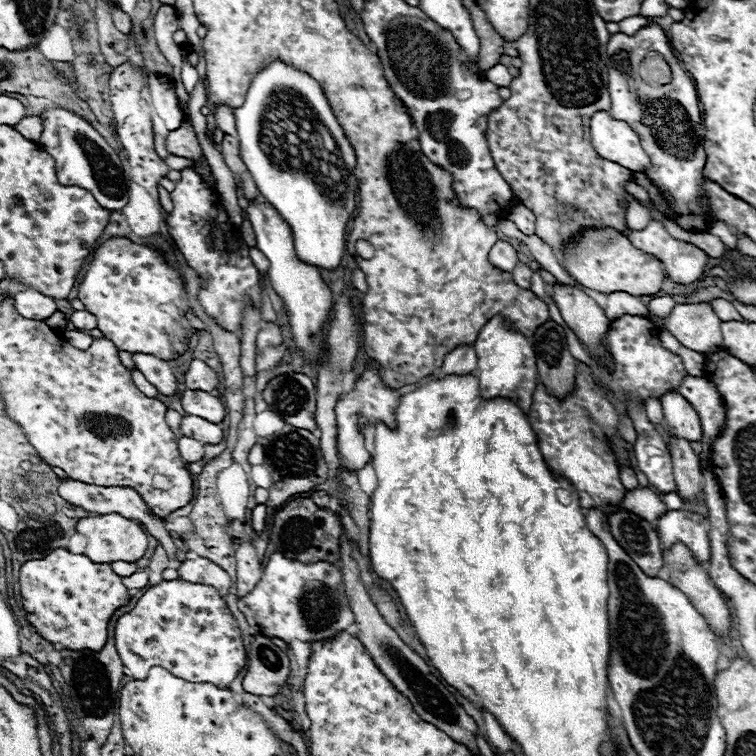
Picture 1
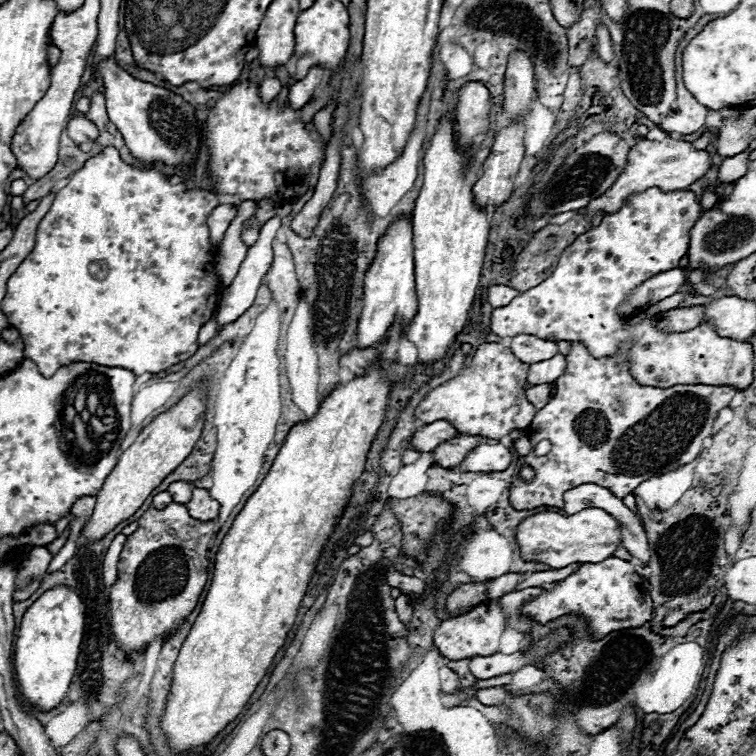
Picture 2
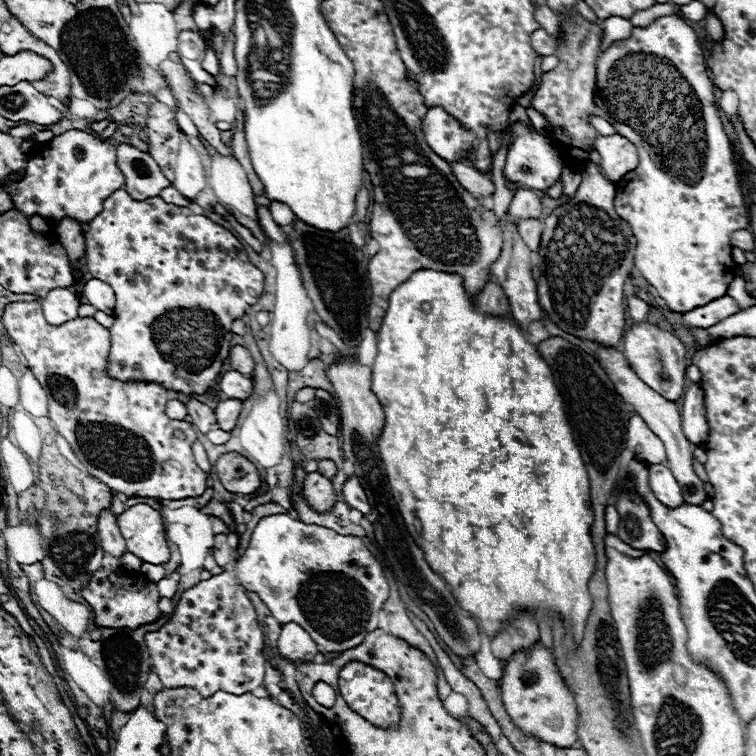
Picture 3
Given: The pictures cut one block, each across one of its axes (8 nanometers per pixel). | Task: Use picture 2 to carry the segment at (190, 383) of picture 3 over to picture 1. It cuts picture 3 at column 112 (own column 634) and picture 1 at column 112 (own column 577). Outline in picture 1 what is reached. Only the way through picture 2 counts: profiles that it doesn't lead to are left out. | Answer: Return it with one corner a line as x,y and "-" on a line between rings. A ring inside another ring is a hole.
110,238
106,240
96,252
92,254
84,280
80,284
78,298
84,302
86,310
96,316
98,328
102,330
104,338
112,340
118,350
126,350
130,354
144,352
154,354
162,360
176,358
176,348
186,348
188,336
194,332
190,322
184,318
184,312
190,310
188,302
180,300
180,294
184,292
184,278
172,270
160,252
130,242
128,238

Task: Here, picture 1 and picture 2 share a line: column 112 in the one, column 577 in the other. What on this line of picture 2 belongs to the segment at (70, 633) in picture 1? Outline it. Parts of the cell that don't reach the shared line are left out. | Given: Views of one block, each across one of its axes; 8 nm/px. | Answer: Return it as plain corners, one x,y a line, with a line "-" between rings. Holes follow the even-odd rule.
606,558
596,564
582,564
578,572
558,582
546,594
534,598
524,606
524,612
532,616
536,622
546,624
564,614
576,612
584,614
590,620
590,628
596,636
606,636
624,628
640,628
652,620
652,600
650,592
644,584
644,578
636,574
634,566
620,558

